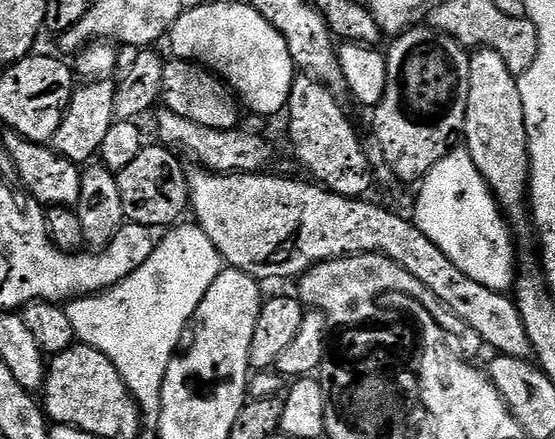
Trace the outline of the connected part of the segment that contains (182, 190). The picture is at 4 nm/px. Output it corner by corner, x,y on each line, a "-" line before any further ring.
167,146
155,147
144,147
138,158
134,158
134,162
126,166
126,170
118,173
116,181
118,190
122,190
125,221
141,224
153,230
164,230
175,225
183,212
189,211
188,173
185,165
180,165
181,157
173,149

